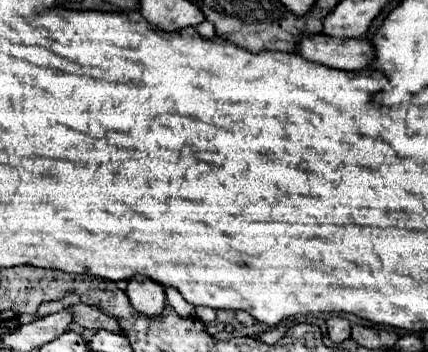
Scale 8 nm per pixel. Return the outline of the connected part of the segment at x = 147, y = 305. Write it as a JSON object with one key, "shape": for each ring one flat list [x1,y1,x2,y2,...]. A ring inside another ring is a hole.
{"shape":[[129,280,125,294,131,300,131,306,147,316,159,316,165,308,165,288,157,282,145,280]]}

